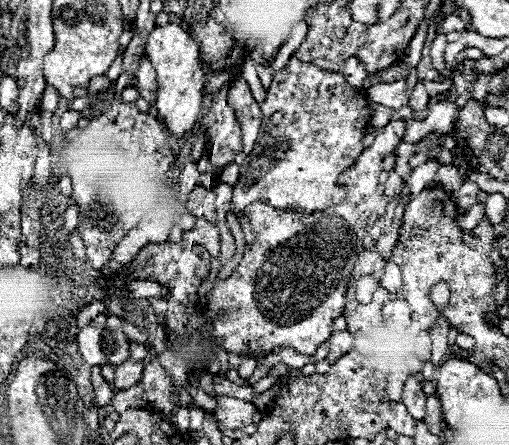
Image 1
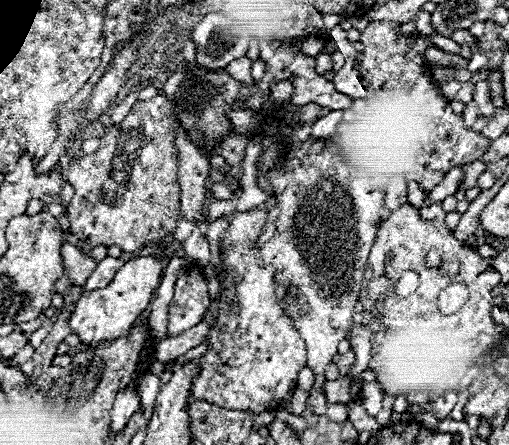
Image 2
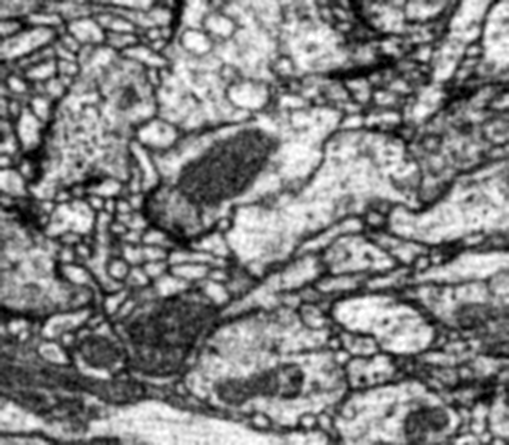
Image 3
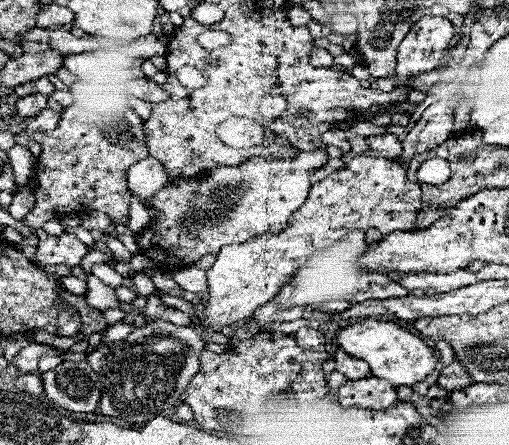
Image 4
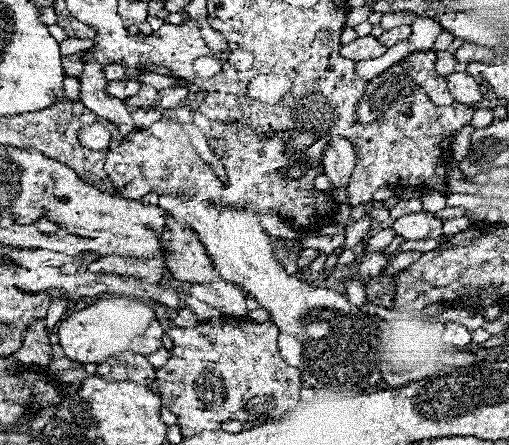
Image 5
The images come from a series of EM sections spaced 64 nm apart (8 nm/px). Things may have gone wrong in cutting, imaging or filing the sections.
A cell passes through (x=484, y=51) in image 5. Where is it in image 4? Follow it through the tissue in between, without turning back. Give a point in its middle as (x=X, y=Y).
(x=42, y=86)

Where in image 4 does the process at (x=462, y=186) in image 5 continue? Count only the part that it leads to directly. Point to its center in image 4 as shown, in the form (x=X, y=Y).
(x=24, y=201)

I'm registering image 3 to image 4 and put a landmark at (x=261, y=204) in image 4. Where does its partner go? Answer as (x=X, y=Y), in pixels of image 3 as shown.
(x=273, y=164)

